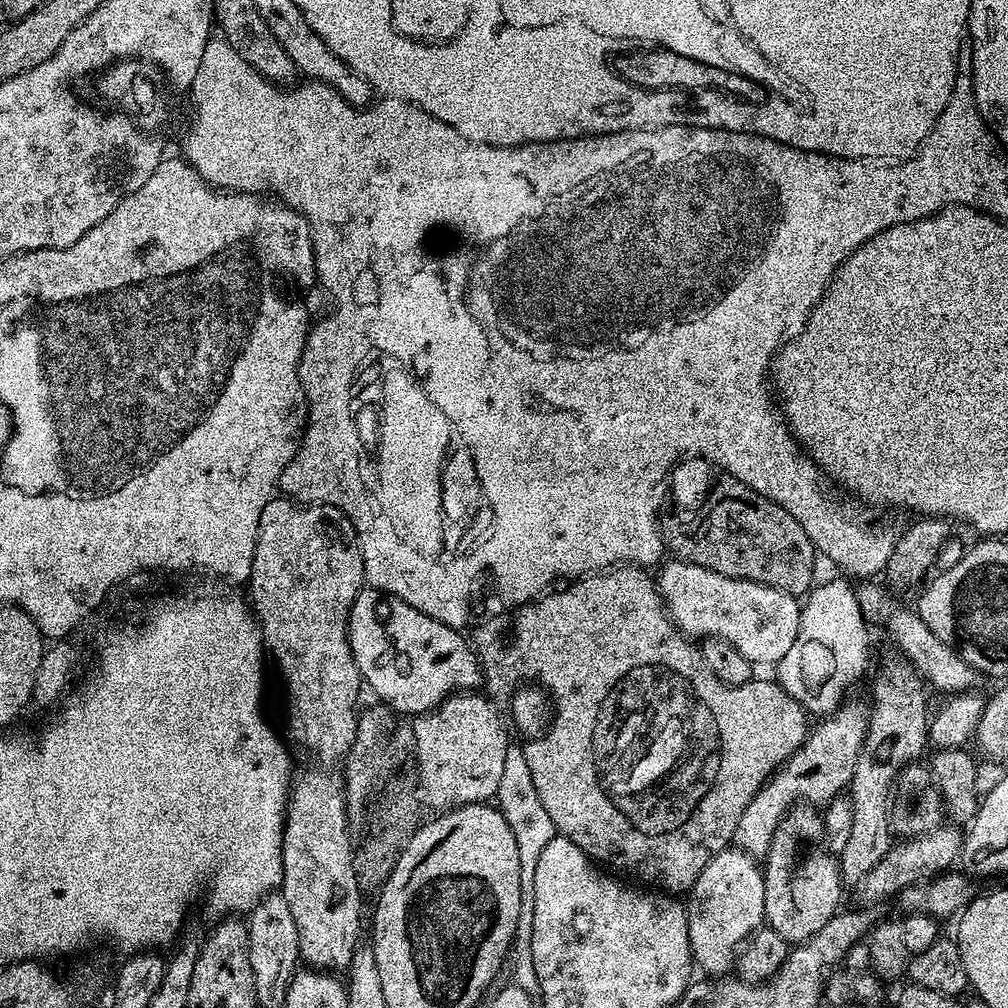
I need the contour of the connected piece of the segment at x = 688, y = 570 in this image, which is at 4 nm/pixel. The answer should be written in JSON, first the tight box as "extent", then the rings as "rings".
{"extent":[658,558,801,666],"rings":[[[677,558],[669,559],[669,564],[661,563],[658,575],[658,591],[664,600],[664,610],[679,632],[689,638],[707,638],[717,636],[719,640],[730,642],[742,658],[746,658],[753,666],[769,664],[775,666],[785,657],[786,650],[793,645],[799,628],[801,601],[777,588],[759,584],[753,580],[730,578],[726,574],[718,574],[709,568]]]}

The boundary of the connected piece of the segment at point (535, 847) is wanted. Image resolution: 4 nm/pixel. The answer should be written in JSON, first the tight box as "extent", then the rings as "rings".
{"extent":[494,746,558,993],"rings":[[[509,746],[506,758],[502,761],[502,778],[498,782],[498,790],[494,797],[500,813],[506,818],[514,842],[518,844],[518,870],[520,871],[520,900],[518,924],[510,949],[510,968],[512,964],[513,985],[530,993],[537,993],[538,980],[534,971],[532,936],[534,920],[534,870],[538,866],[538,857],[547,844],[558,834],[554,822],[550,822],[550,814],[546,814],[546,806],[542,806],[542,798],[538,798],[538,790],[534,790],[534,778],[530,778],[530,766],[526,766],[526,754],[522,754],[519,746]]]}

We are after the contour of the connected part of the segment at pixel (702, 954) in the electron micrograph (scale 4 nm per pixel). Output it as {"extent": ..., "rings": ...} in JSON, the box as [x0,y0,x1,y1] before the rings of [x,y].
{"extent":[686,846,765,978],"rings":[[[729,846],[714,858],[710,858],[710,862],[706,862],[702,874],[698,874],[691,892],[686,896],[690,946],[695,967],[699,971],[701,968],[702,971],[709,972],[712,978],[720,978],[731,973],[740,945],[765,923],[765,906],[764,873],[761,865],[753,857],[747,856],[745,852],[741,852],[735,846]]]}

